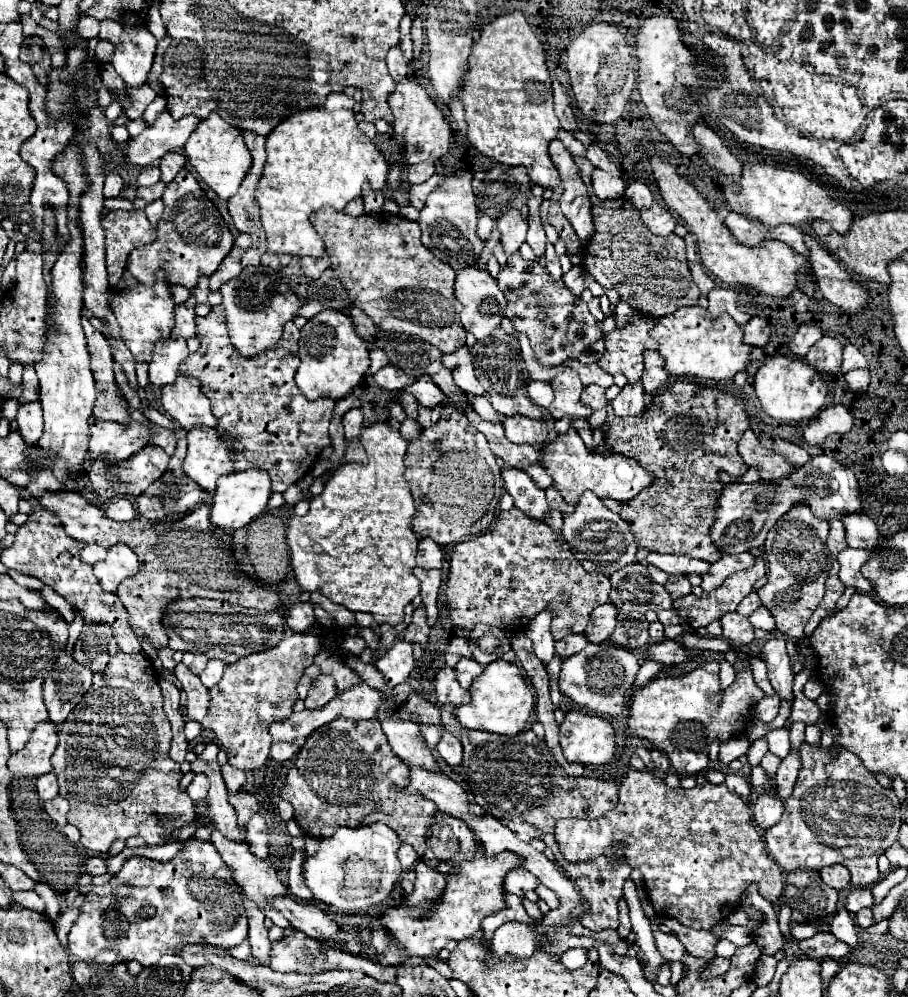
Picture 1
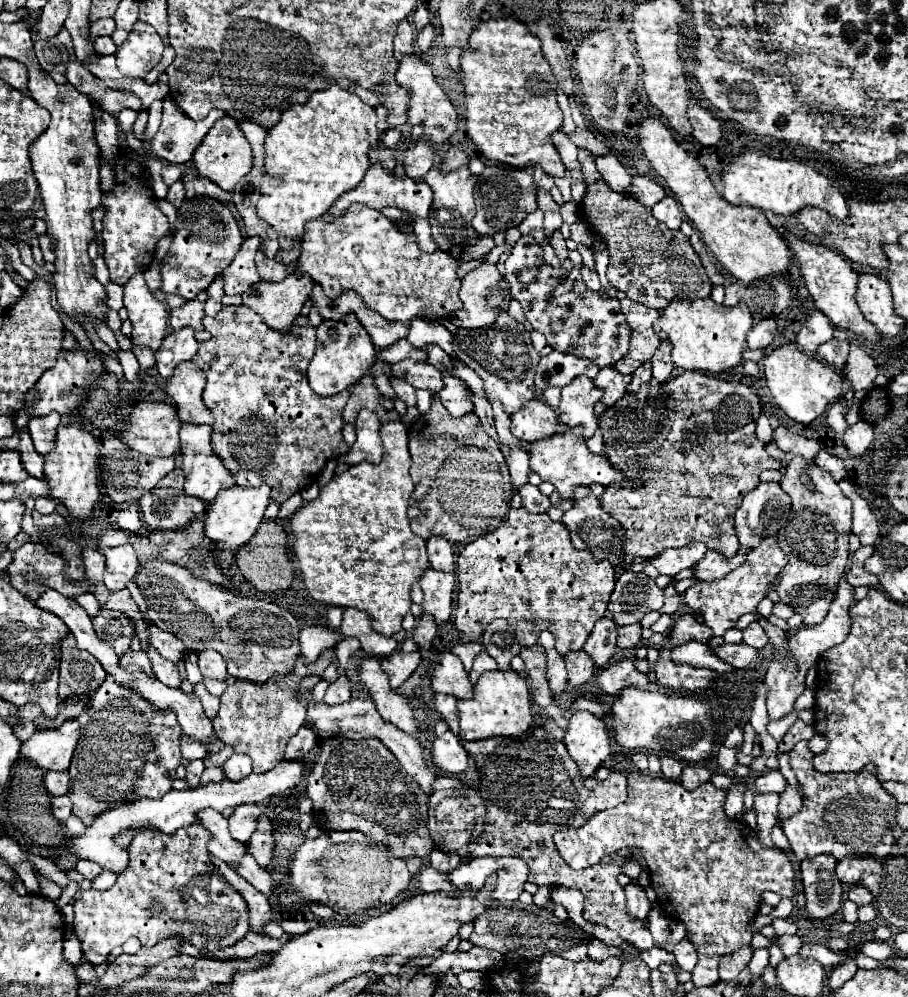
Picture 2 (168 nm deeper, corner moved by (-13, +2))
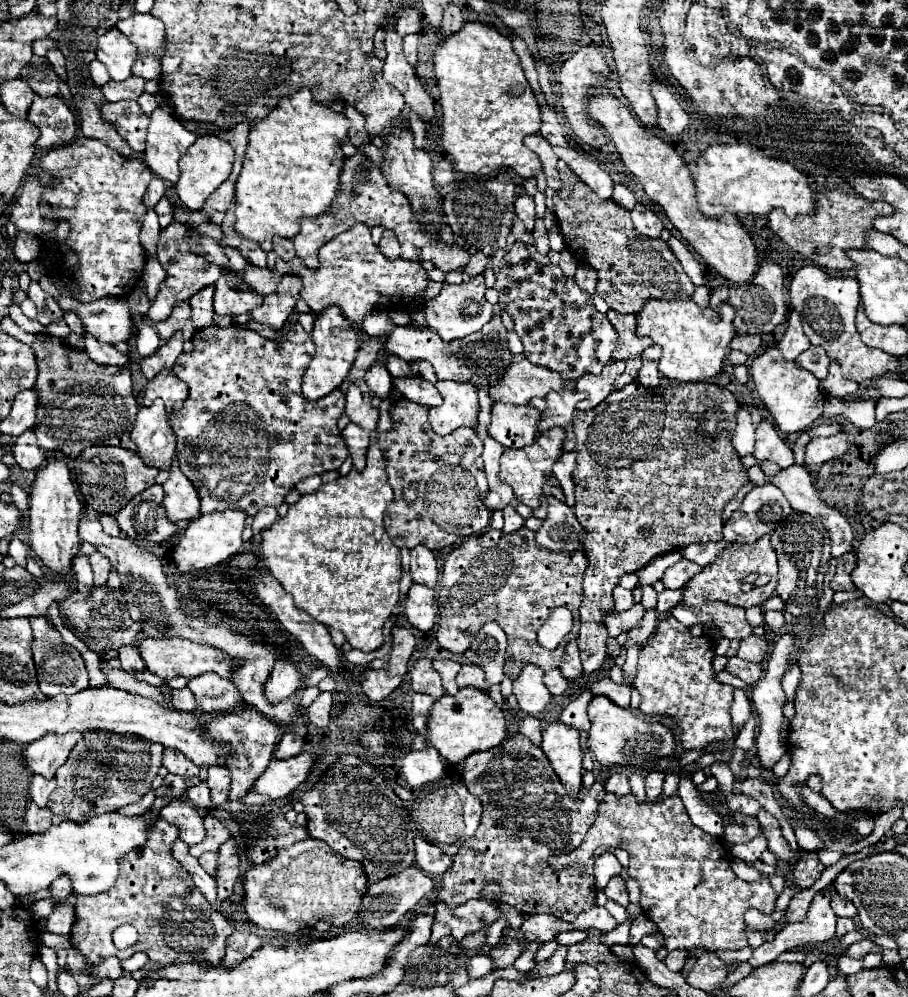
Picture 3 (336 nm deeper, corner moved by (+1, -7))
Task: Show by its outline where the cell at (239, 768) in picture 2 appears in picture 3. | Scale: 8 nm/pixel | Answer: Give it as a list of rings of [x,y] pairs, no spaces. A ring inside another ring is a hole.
[[[210,767],[208,769],[208,787],[212,791],[212,805],[220,807],[228,801],[228,791],[230,791],[230,771],[226,767]]]

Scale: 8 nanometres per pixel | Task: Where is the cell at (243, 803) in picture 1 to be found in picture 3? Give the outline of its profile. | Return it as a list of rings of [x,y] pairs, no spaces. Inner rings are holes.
[[[206,815],[204,817],[204,827],[206,827],[206,839],[204,839],[204,843],[198,843],[198,845],[192,845],[190,847],[190,853],[194,857],[200,857],[206,851],[218,851],[218,847],[230,835],[228,829],[226,829],[226,825],[222,821],[218,821],[216,817],[212,817],[212,815]]]

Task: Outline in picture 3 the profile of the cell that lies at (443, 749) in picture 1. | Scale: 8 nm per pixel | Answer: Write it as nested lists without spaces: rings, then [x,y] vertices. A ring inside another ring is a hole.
[[[426,747],[422,751],[408,753],[400,763],[400,771],[402,771],[404,781],[412,789],[418,789],[426,783],[432,783],[432,781],[444,777],[446,765],[444,765],[444,759],[440,757],[440,753],[436,753],[436,749]]]

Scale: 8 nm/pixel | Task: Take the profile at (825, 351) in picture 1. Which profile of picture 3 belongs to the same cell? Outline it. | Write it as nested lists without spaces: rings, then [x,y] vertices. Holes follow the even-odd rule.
[[[810,347],[808,351],[804,351],[802,355],[796,357],[796,365],[810,371],[814,377],[818,377],[820,381],[828,375],[828,355],[824,353],[824,349],[820,347]]]

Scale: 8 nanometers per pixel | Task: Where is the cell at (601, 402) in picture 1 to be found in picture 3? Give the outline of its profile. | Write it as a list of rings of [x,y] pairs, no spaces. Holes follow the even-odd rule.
[[[610,361],[598,375],[584,375],[576,381],[576,391],[584,391],[588,395],[586,409],[596,407],[612,393],[615,380],[623,373],[625,366],[623,361]]]

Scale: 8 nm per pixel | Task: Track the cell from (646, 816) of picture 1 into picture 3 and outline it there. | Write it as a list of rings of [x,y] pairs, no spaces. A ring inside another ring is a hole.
[[[606,793],[606,795],[602,797],[600,805],[598,805],[598,817],[596,817],[594,825],[588,829],[588,833],[586,833],[582,845],[580,845],[578,849],[574,849],[572,853],[564,855],[564,857],[550,857],[550,865],[552,865],[554,869],[562,869],[562,867],[566,867],[566,865],[572,863],[572,861],[588,861],[588,859],[592,859],[592,857],[596,855],[596,849],[598,849],[598,847],[610,847],[610,849],[612,849],[612,847],[622,847],[622,849],[628,851],[628,855],[630,855],[630,877],[640,883],[640,889],[642,889],[640,905],[642,905],[642,909],[644,909],[644,915],[646,915],[650,921],[654,921],[654,923],[658,925],[660,933],[662,933],[664,939],[668,941],[668,949],[684,949],[684,951],[690,951],[690,949],[700,947],[700,945],[702,945],[702,947],[708,947],[708,949],[742,949],[748,946],[747,938],[744,934],[744,913],[746,913],[750,907],[754,907],[754,909],[758,909],[760,913],[766,913],[766,915],[770,915],[770,913],[776,909],[778,893],[772,889],[770,881],[768,881],[768,879],[760,879],[760,881],[754,881],[754,883],[746,883],[746,881],[738,879],[738,877],[732,873],[732,869],[730,869],[730,861],[732,861],[732,859],[730,859],[728,849],[720,843],[718,837],[704,833],[702,829],[698,829],[698,827],[690,821],[690,817],[688,817],[688,813],[686,813],[686,809],[684,809],[680,797],[666,797],[666,799],[662,799],[662,801],[646,801],[646,803],[640,805],[640,803],[636,803],[636,797],[634,797],[632,793],[628,793],[628,795],[624,795],[624,797],[616,797],[616,795]]]

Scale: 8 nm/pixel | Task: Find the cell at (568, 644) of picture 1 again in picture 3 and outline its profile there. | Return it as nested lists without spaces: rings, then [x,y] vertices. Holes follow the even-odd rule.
[[[554,669],[554,671],[546,671],[542,681],[544,681],[544,685],[548,687],[548,691],[550,691],[552,695],[562,695],[562,693],[570,687],[570,681],[564,679],[562,673],[560,673],[558,669]]]

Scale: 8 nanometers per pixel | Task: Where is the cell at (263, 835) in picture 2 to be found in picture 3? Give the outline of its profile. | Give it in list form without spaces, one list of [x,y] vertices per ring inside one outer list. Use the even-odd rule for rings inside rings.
[[[228,839],[218,851],[218,863],[214,875],[218,883],[218,901],[224,901],[232,895],[238,875],[240,875],[240,859],[238,859],[236,839]]]

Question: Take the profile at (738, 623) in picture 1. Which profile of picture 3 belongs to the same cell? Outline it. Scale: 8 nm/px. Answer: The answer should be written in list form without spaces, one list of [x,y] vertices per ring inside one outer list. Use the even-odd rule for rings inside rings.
[[[748,637],[740,643],[740,649],[736,653],[736,657],[744,659],[744,661],[752,661],[752,663],[762,663],[768,651],[768,641],[764,637]]]

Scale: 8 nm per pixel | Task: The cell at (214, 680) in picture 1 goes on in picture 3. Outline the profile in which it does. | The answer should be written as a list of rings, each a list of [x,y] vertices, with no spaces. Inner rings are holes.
[[[184,687],[180,691],[172,691],[170,697],[172,697],[172,707],[176,711],[196,711],[196,701],[188,687]]]

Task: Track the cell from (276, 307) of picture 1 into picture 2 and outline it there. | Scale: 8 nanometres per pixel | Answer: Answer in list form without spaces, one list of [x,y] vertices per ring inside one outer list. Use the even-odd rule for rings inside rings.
[[[290,274],[282,282],[260,280],[242,294],[242,304],[252,308],[272,330],[288,330],[312,290],[312,278]]]

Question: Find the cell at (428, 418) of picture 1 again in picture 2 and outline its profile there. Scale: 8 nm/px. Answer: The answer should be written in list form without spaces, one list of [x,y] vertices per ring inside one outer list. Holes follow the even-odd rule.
[[[416,390],[417,408],[421,414],[426,414],[431,408],[433,394],[427,390]]]

